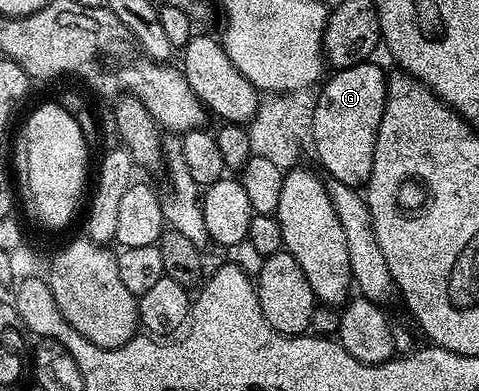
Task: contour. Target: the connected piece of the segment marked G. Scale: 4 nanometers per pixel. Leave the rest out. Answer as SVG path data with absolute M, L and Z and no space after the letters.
M364 62L338 69L331 75L335 76L328 75L327 85L325 80L318 89L309 140L315 143L315 152L330 179L363 186L373 170L377 130L381 126L381 114L387 101L388 73L382 72L375 62Z

